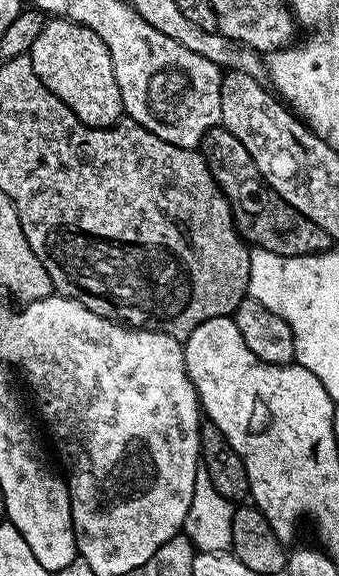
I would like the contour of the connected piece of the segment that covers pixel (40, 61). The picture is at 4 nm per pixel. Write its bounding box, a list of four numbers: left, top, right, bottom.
[28,17,123,129]

